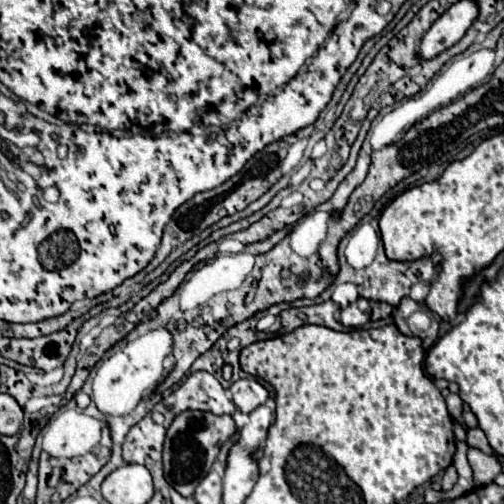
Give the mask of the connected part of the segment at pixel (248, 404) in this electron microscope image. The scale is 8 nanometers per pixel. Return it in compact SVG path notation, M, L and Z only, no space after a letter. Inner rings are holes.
M239 379L231 385L231 395L233 395L233 403L243 411L243 413L251 413L255 407L263 405L269 397L267 389L257 381L257 379Z

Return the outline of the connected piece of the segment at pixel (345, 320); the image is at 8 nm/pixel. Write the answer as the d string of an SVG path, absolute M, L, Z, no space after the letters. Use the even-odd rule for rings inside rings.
M359 297L355 303L347 305L347 307L341 311L339 321L341 321L345 327L357 329L357 327L363 327L363 325L369 321L369 317L371 317L371 305L369 305L367 299Z

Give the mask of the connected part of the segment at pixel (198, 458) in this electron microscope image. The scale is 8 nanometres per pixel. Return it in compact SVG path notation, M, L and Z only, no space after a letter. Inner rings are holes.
M183 411L179 413L173 423L167 429L165 437L165 449L163 449L163 465L165 465L165 479L169 485L173 485L183 497L193 495L197 481L207 475L207 471L213 467L221 445L235 435L237 427L231 415L213 415L207 411ZM203 419L203 421L193 421Z

